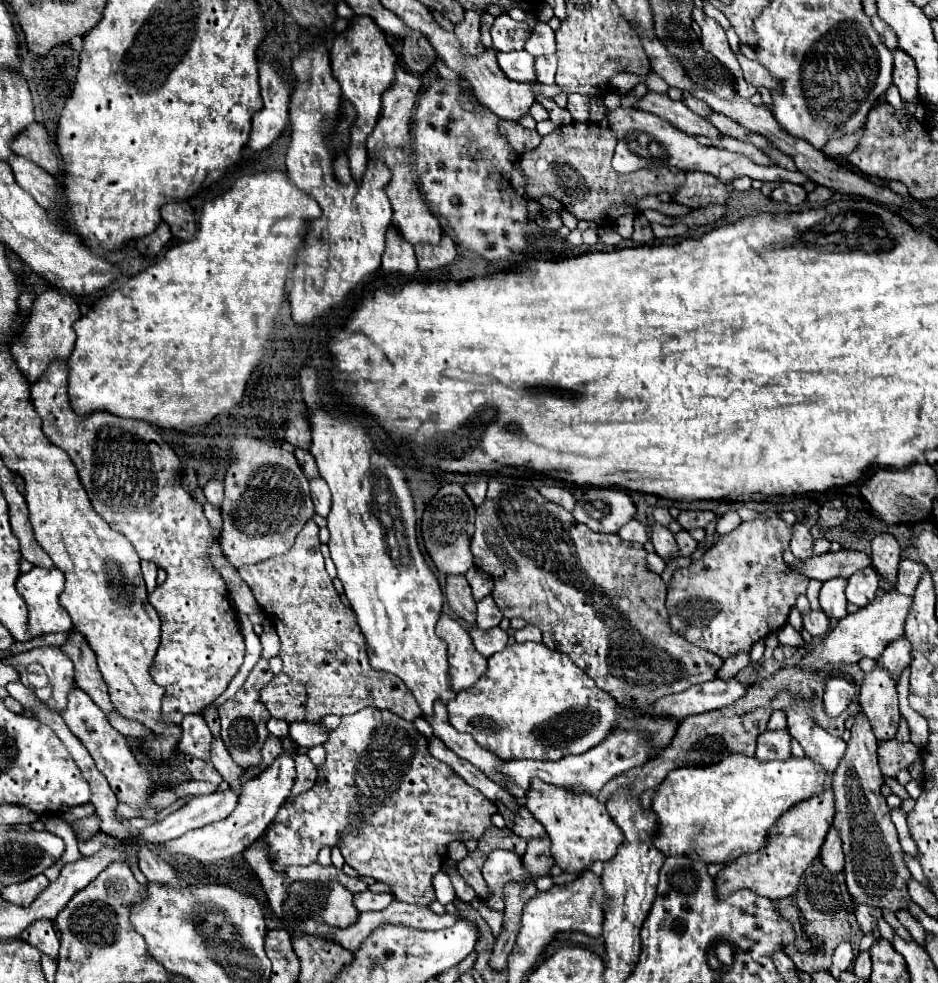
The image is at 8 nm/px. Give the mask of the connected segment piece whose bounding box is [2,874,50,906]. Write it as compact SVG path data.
M38 874L38 876L30 878L28 882L12 884L12 886L2 888L2 898L4 898L6 902L16 904L16 906L28 906L28 904L32 904L32 902L38 898L38 894L40 894L42 890L46 890L48 884L50 884L48 878L46 878L44 874Z

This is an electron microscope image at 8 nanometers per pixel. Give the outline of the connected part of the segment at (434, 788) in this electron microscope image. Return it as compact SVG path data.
M364 708L356 714L342 716L340 726L330 732L324 748L326 762L318 770L312 790L288 798L262 836L274 872L286 872L288 866L314 864L320 848L338 846L346 864L360 876L370 876L392 886L396 900L424 906L434 902L432 878L440 872L446 846L454 840L478 840L492 826L490 816L498 812L496 804L468 786L450 766L432 758L426 738L412 722L396 718L396 714L386 710Z

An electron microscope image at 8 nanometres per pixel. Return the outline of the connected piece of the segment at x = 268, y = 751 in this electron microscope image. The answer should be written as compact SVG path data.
M268 736L266 744L262 748L262 764L270 766L276 760L276 756L280 754L280 750L282 750L282 742L278 738L274 738L274 736Z

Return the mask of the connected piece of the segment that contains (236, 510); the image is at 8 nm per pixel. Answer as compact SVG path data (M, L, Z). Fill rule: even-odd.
M246 434L236 436L232 452L236 460L230 464L224 478L226 496L222 504L224 526L220 548L226 560L234 568L240 568L288 552L302 526L314 516L314 506L308 480L304 478L294 454L272 442L262 442Z

